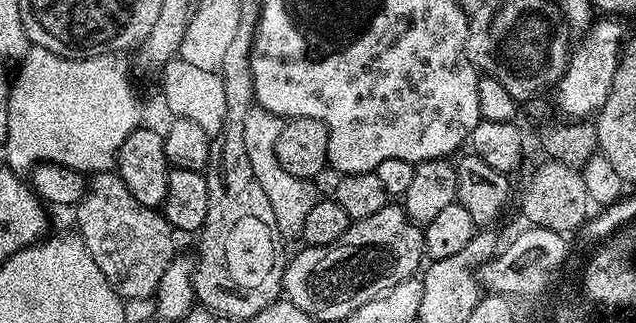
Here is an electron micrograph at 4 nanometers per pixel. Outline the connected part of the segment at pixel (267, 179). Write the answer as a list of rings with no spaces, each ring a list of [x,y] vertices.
[[[253,106],[245,117],[245,154],[249,154],[249,163],[253,165],[253,174],[257,174],[257,182],[261,182],[265,195],[269,197],[269,206],[273,206],[273,214],[277,214],[279,232],[285,238],[302,237],[305,218],[309,210],[313,210],[317,193],[315,184],[309,180],[298,180],[293,174],[285,174],[281,170],[281,162],[277,162],[275,143],[277,134],[281,134],[284,121],[263,108]]]

